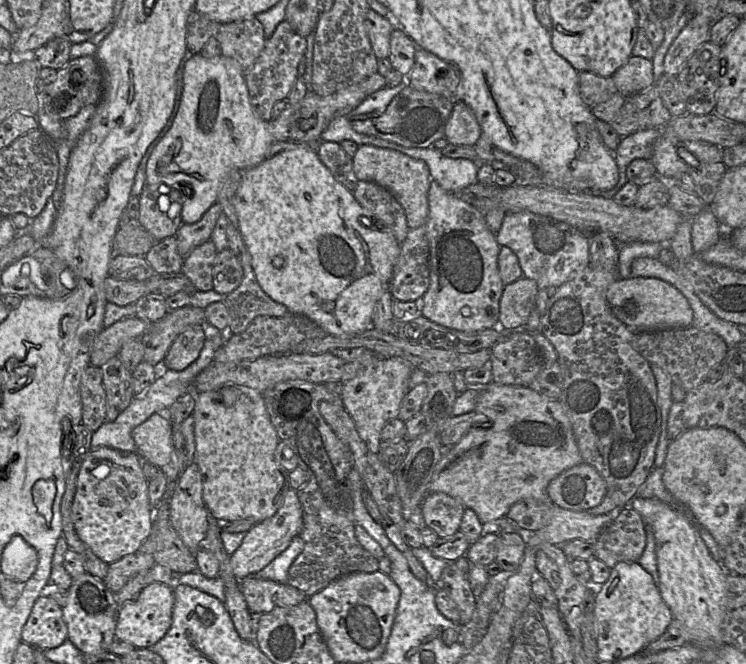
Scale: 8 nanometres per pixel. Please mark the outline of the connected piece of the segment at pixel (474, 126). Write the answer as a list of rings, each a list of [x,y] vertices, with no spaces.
[[[464,102],[455,103],[445,126],[444,138],[451,144],[474,146],[481,133],[472,109]]]

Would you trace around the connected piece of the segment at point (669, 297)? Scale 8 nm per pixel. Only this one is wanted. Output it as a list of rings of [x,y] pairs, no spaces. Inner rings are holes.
[[[619,278],[608,287],[606,300],[615,317],[635,334],[692,325],[693,311],[686,297],[673,285],[658,278]]]

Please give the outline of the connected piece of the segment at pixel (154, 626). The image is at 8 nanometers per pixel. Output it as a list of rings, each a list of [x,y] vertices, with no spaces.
[[[153,582],[146,585],[136,599],[119,607],[116,619],[115,638],[132,644],[135,648],[151,648],[162,639],[172,624],[174,590],[171,585]]]

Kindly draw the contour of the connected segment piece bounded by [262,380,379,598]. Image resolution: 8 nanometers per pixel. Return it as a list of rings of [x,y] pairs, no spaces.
[[[304,380],[279,382],[262,395],[278,438],[291,446],[297,457],[298,466],[309,475],[307,484],[297,490],[303,510],[303,527],[299,537],[304,541],[304,549],[289,568],[287,584],[297,588],[309,598],[340,577],[354,573],[373,573],[379,570],[379,560],[365,550],[355,536],[354,504],[348,487],[348,475],[354,468],[352,453],[319,411],[319,404],[322,401],[343,405],[341,396],[331,393],[324,384]]]

